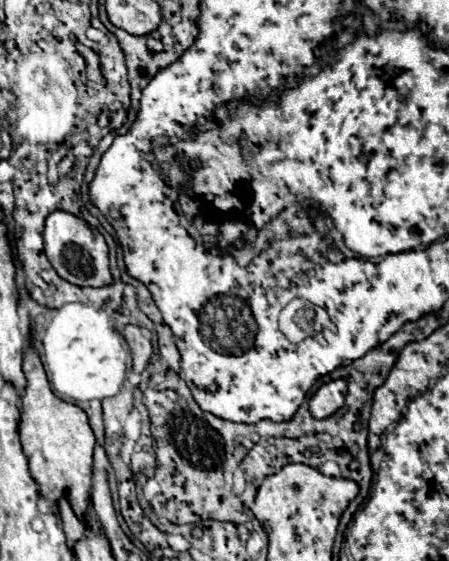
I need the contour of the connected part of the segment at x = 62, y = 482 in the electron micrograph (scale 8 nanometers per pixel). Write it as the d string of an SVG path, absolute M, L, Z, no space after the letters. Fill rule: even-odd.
M33 342L25 348L23 372L27 378L27 386L21 392L19 434L23 452L29 458L29 470L35 482L41 484L45 496L57 502L63 494L67 494L71 508L77 512L77 516L83 518L91 492L91 466L95 446L95 436L89 426L89 418L79 406L69 404L51 392Z

